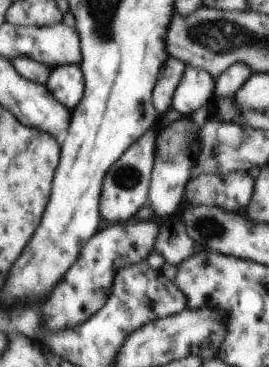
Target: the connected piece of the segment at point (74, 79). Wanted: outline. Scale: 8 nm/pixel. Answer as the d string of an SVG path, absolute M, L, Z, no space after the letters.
M68 65L54 68L47 86L56 99L73 113L84 100L87 80L81 65Z

